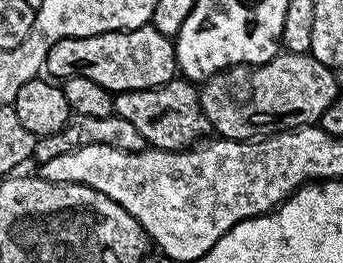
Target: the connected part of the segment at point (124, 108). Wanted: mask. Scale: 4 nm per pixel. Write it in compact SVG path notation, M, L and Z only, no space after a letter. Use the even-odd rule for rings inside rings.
M174 79L154 89L118 93L113 99L113 111L134 125L139 135L143 135L146 146L154 149L188 149L196 146L207 133L198 86L184 79Z

